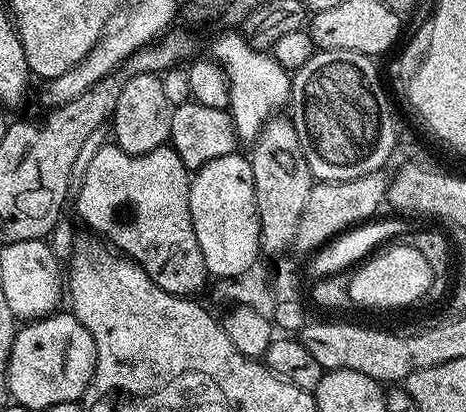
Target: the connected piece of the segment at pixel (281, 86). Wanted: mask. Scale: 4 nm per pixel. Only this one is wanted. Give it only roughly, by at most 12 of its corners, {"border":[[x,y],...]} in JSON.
{"border":[[245,35],[210,52],[230,87],[239,141],[257,141],[287,107],[291,73]]}

